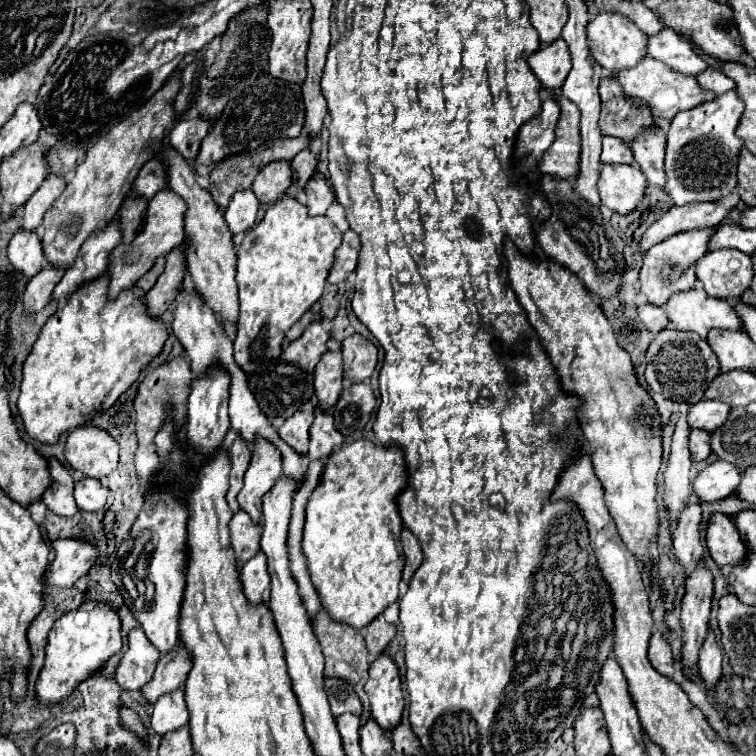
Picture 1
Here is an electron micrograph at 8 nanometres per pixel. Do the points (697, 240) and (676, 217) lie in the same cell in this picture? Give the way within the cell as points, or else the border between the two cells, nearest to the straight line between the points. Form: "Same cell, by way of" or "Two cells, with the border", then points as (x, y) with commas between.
Two cells, with the border (641, 257), (649, 248), (668, 240), (675, 234), (688, 232), (689, 230), (714, 228)

